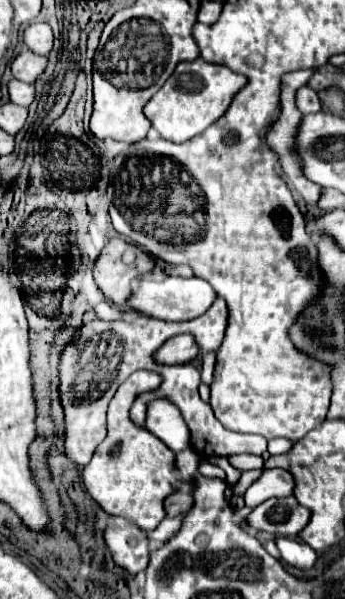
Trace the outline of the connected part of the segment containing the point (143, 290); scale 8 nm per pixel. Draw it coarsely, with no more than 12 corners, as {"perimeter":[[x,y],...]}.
{"perimeter":[[199,277],[141,281],[129,305],[189,321],[217,299]]}

